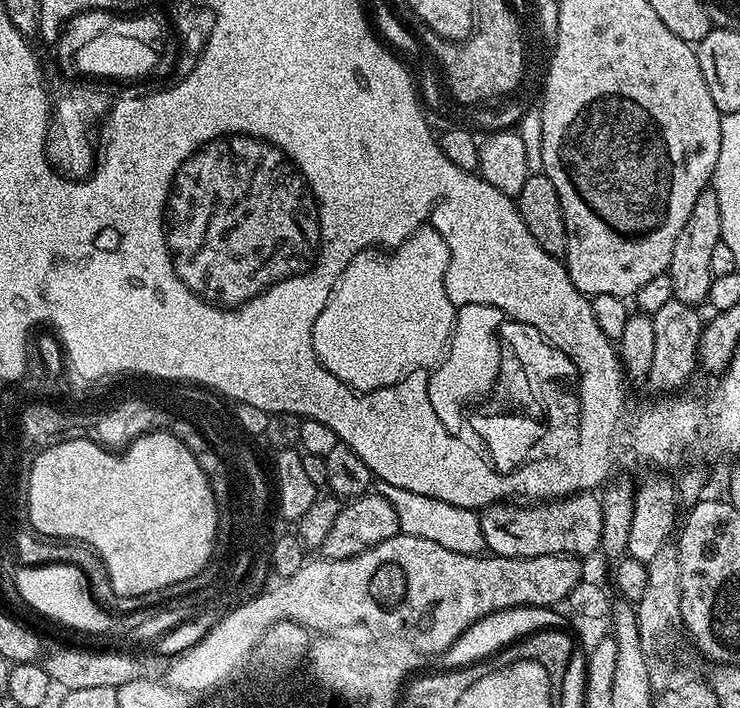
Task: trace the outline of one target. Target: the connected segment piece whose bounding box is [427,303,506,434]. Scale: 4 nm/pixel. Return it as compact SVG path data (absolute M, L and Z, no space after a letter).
M466 303L457 307L448 354L439 366L429 373L427 382L427 398L430 399L430 406L434 408L434 414L437 415L442 426L446 427L446 430L450 430L451 433L462 432L463 424L464 427L466 424L464 406L488 393L500 372L503 347L499 331L505 319L504 312L489 304Z

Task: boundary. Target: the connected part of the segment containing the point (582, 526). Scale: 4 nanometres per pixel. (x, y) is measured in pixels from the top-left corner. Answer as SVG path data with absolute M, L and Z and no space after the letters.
M591 491L578 492L574 496L537 503L537 508L523 508L520 504L512 503L516 502L490 504L479 513L484 546L491 555L506 558L585 558L599 549L603 522L603 506L599 495Z

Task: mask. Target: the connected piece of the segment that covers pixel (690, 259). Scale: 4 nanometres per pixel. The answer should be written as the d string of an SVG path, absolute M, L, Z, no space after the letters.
M709 186L702 194L698 194L698 202L694 202L694 210L690 210L690 218L686 218L686 226L678 234L674 242L674 254L670 254L670 266L667 276L674 282L674 297L688 305L700 306L705 303L712 285L710 261L714 255L714 246L722 241L722 214L718 210L718 194Z

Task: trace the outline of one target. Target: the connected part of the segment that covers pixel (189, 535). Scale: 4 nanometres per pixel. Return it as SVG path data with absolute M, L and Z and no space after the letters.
M149 431L144 435L137 437L133 442L127 445L123 451L119 452L116 450L109 450L103 444L91 439L91 438L77 438L73 440L63 439L60 444L50 445L48 448L45 448L43 451L37 451L35 453L36 460L33 462L32 469L29 474L29 522L32 527L37 532L42 534L50 534L54 538L59 538L61 541L75 541L79 542L81 545L85 545L91 550L94 551L95 555L98 557L98 560L101 565L109 565L112 568L112 572L106 576L107 583L112 584L112 588L117 592L121 598L127 598L129 596L137 596L138 594L150 594L150 590L162 590L166 586L174 586L175 583L186 582L191 576L195 575L197 572L201 572L207 562L211 557L212 548L215 546L216 540L216 506L215 506L215 496L212 493L211 487L208 484L207 476L203 473L202 468L199 466L199 463L196 461L196 455L186 445L179 441L178 438L172 436L168 431Z

